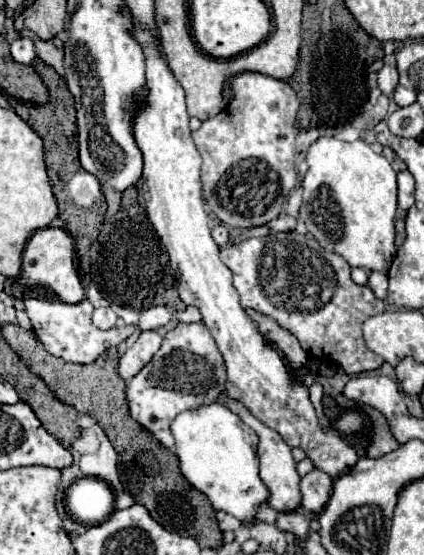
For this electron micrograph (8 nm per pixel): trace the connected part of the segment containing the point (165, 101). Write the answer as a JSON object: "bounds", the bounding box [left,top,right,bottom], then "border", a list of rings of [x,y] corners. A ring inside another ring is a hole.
{"bounds":[131,19,361,479],"border":[[[135,19],[131,35],[141,45],[147,67],[145,87],[133,95],[137,113],[131,121],[135,143],[143,153],[143,177],[139,191],[141,199],[145,201],[147,219],[151,215],[149,221],[167,247],[169,261],[179,283],[179,297],[185,305],[199,307],[203,323],[209,327],[225,359],[227,395],[245,403],[251,413],[267,427],[275,429],[289,447],[301,447],[307,457],[313,459],[317,469],[335,479],[351,469],[359,459],[357,451],[347,445],[343,435],[353,435],[361,429],[361,415],[357,411],[345,411],[333,425],[333,431],[321,431],[307,387],[287,369],[281,355],[269,347],[267,339],[261,337],[255,323],[245,315],[243,307],[239,305],[239,295],[231,283],[231,271],[219,259],[219,247],[211,237],[199,179],[201,155],[191,139],[183,87],[173,77],[165,55],[159,49],[159,39]]]}

